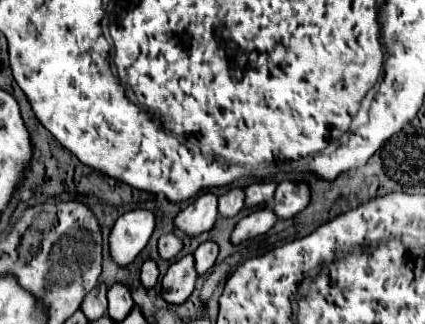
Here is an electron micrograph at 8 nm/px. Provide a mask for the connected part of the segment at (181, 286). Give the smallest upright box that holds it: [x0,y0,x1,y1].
[162,255,198,305]

